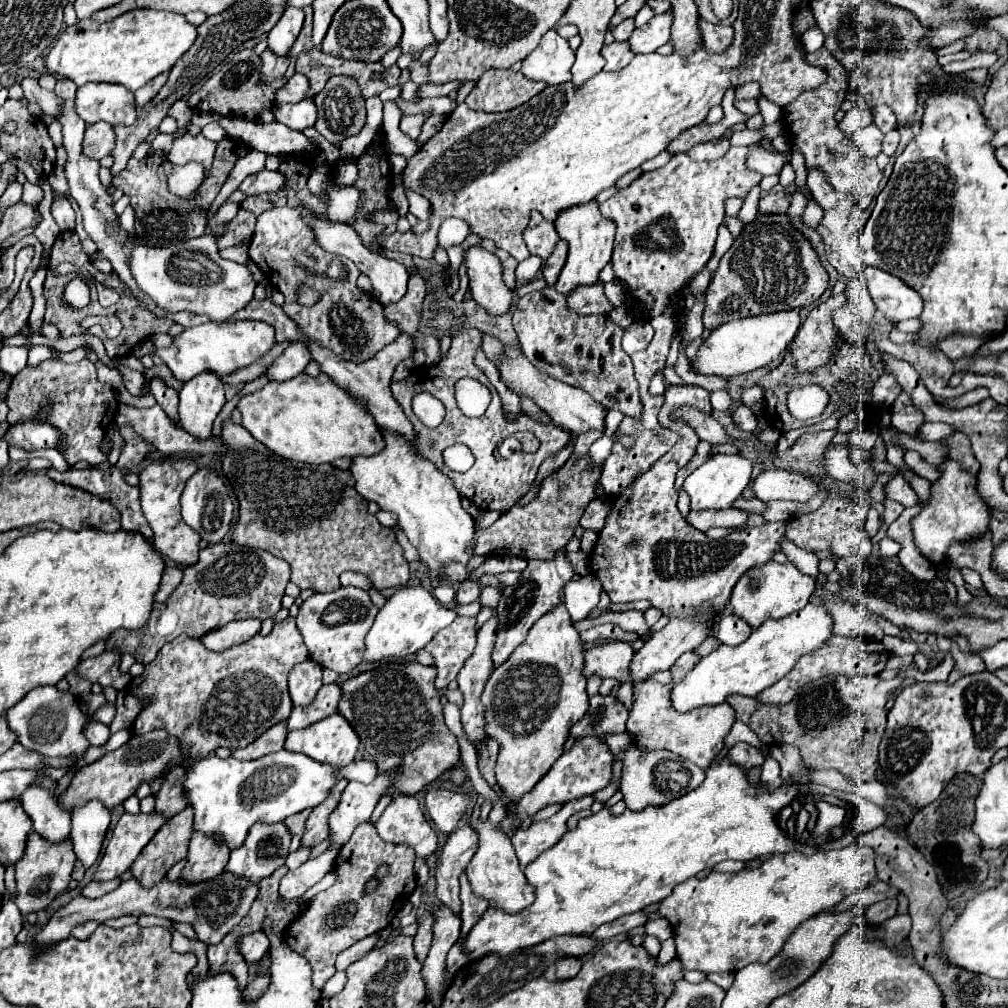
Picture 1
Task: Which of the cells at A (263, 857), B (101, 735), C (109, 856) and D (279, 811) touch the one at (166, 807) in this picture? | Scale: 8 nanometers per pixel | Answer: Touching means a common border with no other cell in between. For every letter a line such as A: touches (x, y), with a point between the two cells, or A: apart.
A: apart
B: apart
C: touches (161, 814)
D: touches (183, 788)

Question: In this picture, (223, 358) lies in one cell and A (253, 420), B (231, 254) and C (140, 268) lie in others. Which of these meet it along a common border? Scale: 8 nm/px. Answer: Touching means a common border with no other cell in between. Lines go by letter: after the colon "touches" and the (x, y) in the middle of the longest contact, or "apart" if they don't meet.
A: apart
B: apart
C: touches (218, 323)

